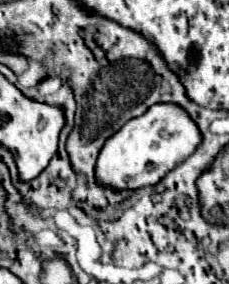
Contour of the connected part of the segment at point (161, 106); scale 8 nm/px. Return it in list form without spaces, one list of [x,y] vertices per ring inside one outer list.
[[[155,103],[143,115],[129,119],[111,135],[97,159],[97,181],[113,189],[139,189],[155,185],[177,163],[187,159],[203,141],[201,129],[177,103]]]

